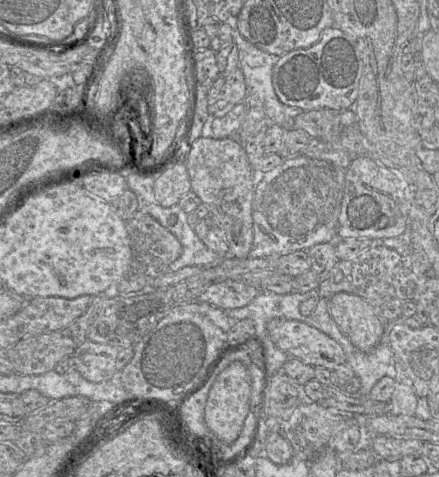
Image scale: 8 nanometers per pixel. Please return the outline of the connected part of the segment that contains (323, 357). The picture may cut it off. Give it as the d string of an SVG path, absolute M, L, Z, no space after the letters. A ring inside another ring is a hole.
M274 318L268 322L267 330L279 349L312 367L334 371L347 363L336 340L304 322Z

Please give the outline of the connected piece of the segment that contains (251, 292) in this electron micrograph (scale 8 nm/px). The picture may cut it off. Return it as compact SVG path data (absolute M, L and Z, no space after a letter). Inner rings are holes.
M227 279L211 284L197 302L205 302L224 311L248 305L260 291L240 281Z

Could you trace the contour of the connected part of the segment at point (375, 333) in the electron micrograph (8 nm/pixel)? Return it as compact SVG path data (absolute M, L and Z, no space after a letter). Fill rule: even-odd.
M339 292L329 298L329 312L340 330L363 352L370 352L382 340L384 321L359 296Z

